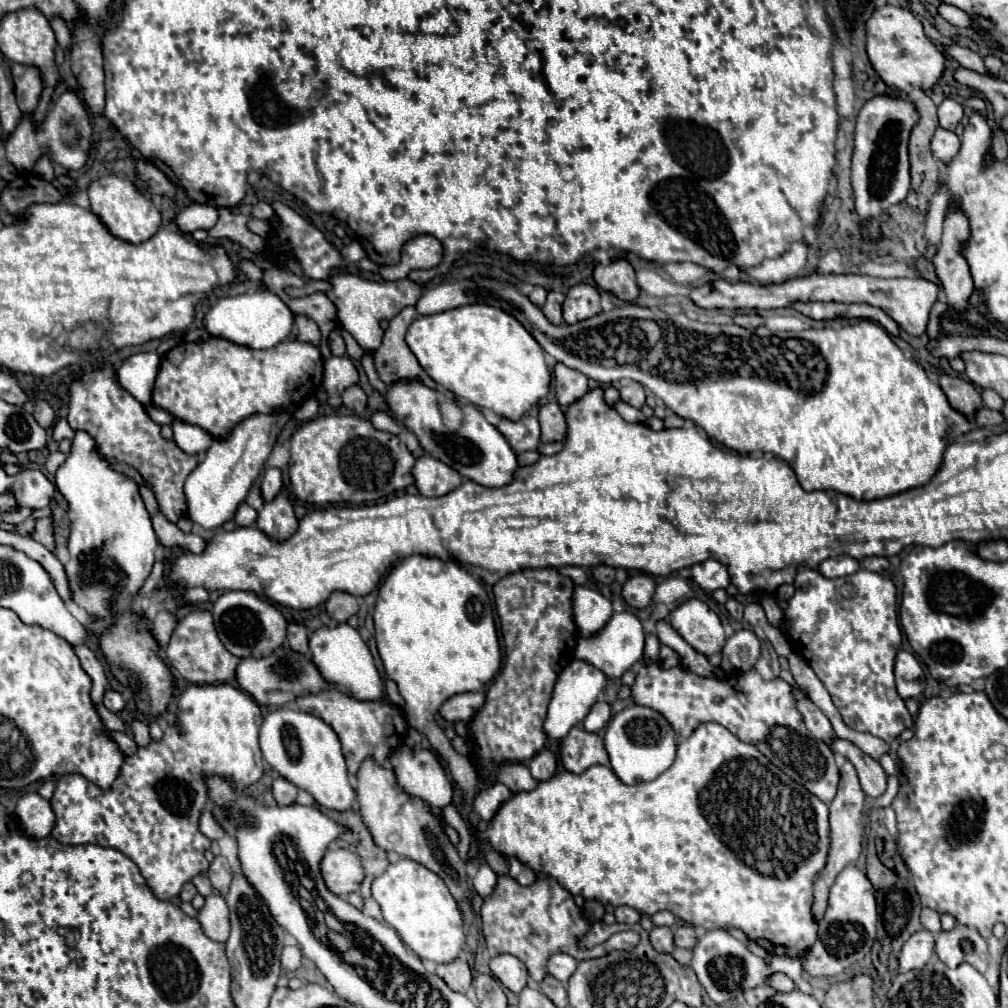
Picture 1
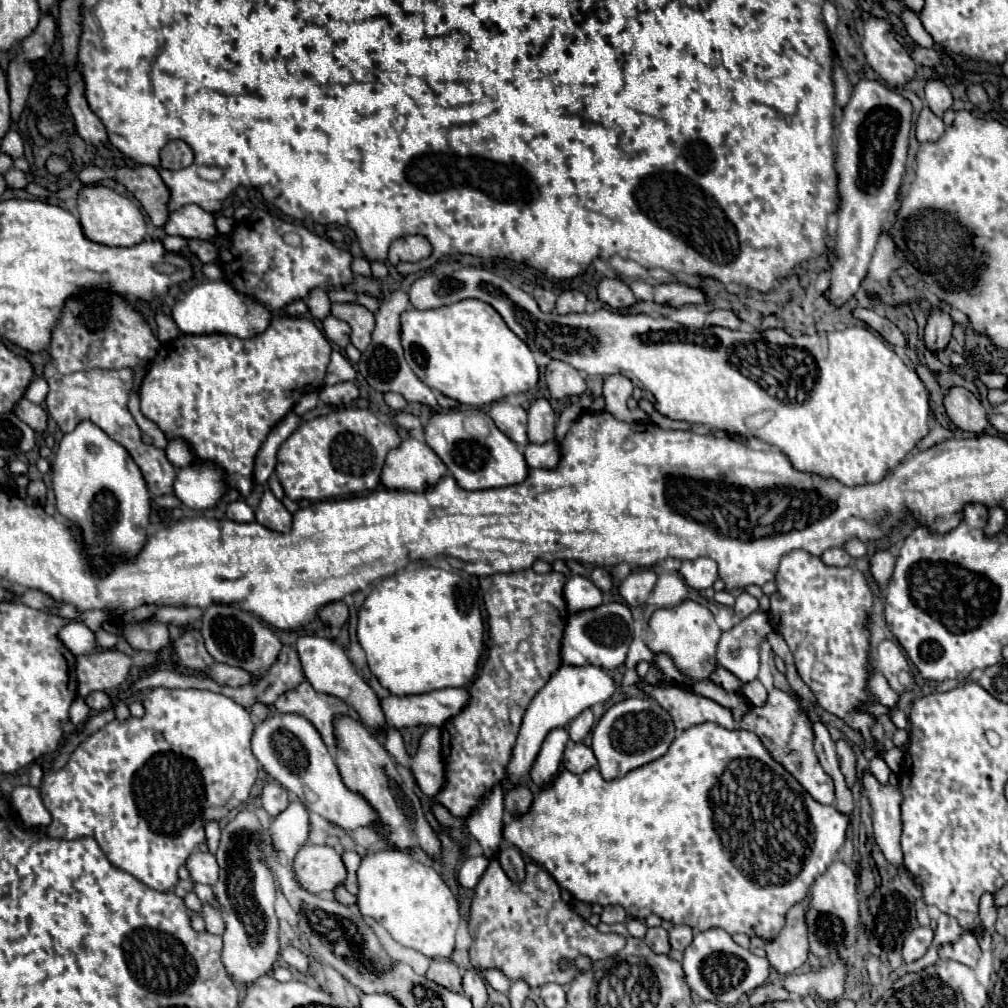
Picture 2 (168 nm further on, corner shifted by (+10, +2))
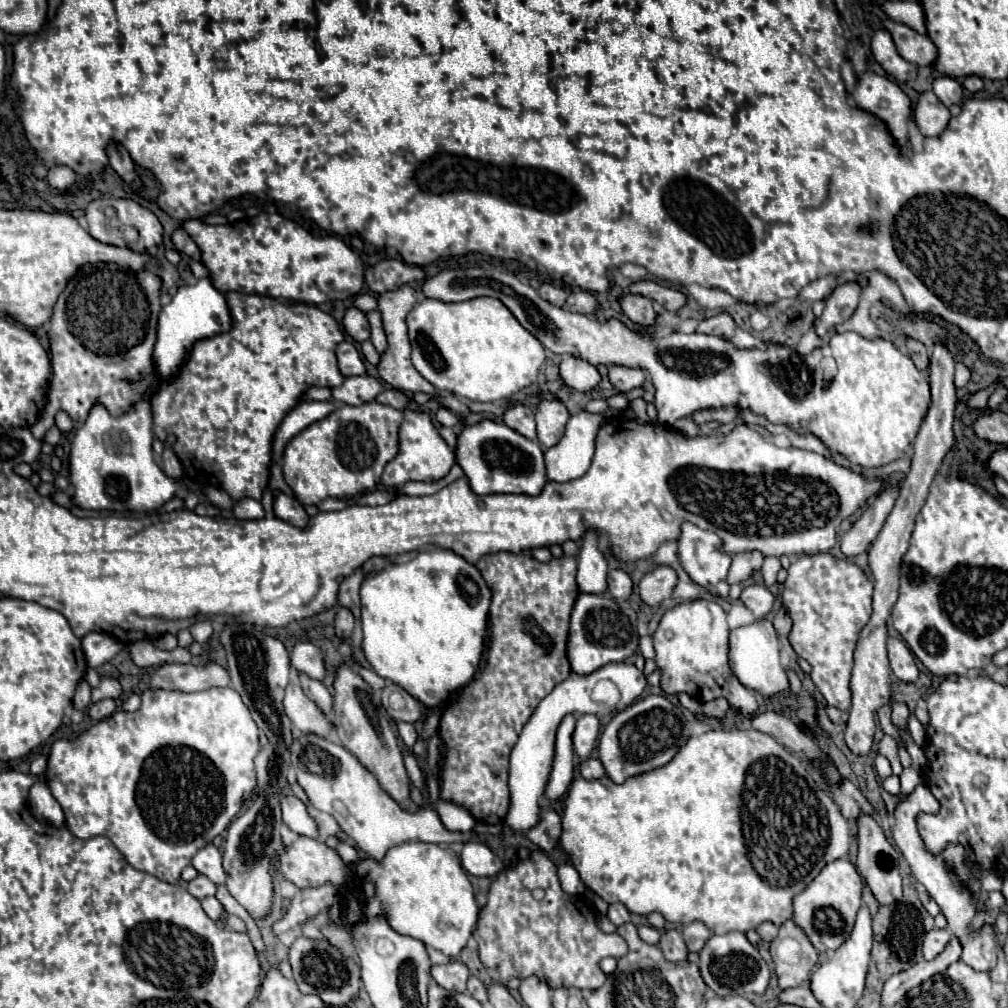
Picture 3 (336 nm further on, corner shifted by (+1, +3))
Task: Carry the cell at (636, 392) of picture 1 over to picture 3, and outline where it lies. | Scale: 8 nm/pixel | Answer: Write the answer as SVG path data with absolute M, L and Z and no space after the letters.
M614 365L608 369L608 377L618 393L628 393L634 387L640 387L644 383L646 373L642 373L642 369L626 369L626 367Z

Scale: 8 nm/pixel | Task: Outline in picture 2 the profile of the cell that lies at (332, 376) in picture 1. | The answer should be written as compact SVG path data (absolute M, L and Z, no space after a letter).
M333 350L331 362L329 362L327 374L325 374L325 384L337 384L337 382L345 382L345 380L355 380L355 376L357 376L357 372L351 366L351 362L339 350Z

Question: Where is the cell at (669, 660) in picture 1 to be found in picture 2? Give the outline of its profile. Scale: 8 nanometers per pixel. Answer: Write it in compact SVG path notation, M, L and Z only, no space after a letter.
M635 638L635 640L629 644L629 654L627 654L625 666L627 666L627 668L635 668L637 662L641 662L641 660L651 662L653 656L655 656L655 654L645 646L645 642L639 640L639 638Z

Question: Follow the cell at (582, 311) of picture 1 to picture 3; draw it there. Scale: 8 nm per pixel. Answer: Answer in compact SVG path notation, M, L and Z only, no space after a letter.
M572 291L566 299L566 309L574 311L574 313L584 313L584 315L592 315L596 311L596 297L588 291Z

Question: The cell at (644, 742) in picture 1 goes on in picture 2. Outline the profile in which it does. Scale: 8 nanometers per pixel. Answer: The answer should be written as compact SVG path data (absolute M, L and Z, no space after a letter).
M627 698L613 704L593 728L593 752L599 762L599 772L605 780L615 780L627 772L661 758L675 740L675 724L667 710L653 698Z

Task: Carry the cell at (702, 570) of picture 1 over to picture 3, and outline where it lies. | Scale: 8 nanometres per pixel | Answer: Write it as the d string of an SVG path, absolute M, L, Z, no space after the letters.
M682 523L682 535L678 541L680 563L684 571L706 589L714 589L726 579L732 557L718 551L718 537L710 531L698 529L692 523Z

